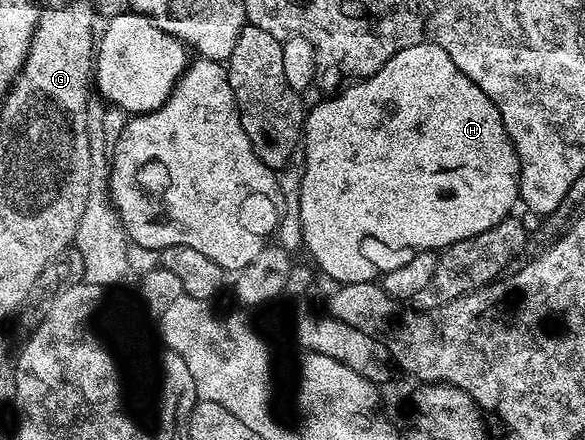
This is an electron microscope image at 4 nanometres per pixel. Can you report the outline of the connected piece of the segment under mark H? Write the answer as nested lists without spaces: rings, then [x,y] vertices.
[[[423,43],[420,45],[413,45],[404,51],[400,51],[396,55],[392,55],[392,59],[388,59],[388,63],[384,63],[384,67],[380,67],[380,71],[376,71],[376,75],[366,77],[363,81],[355,81],[352,85],[347,85],[345,89],[341,90],[337,95],[327,96],[325,99],[319,100],[307,112],[304,122],[304,153],[306,149],[306,167],[301,170],[302,172],[302,191],[300,193],[300,223],[303,227],[303,241],[305,252],[310,252],[309,260],[313,262],[319,270],[323,269],[328,276],[332,277],[336,283],[344,285],[351,285],[352,283],[360,283],[361,281],[371,280],[372,274],[370,269],[366,266],[366,257],[362,254],[362,248],[365,247],[366,241],[374,240],[379,241],[388,249],[395,249],[396,252],[405,254],[407,251],[441,251],[447,245],[456,243],[460,239],[468,239],[472,235],[480,235],[480,231],[488,231],[488,227],[492,227],[496,223],[500,223],[505,217],[511,216],[512,210],[510,209],[519,200],[518,195],[518,156],[514,150],[512,139],[508,135],[508,131],[504,127],[504,119],[500,119],[500,111],[496,107],[496,103],[492,103],[492,99],[488,99],[488,95],[484,95],[484,91],[480,91],[480,87],[476,87],[476,83],[472,83],[468,79],[468,75],[464,75],[464,71],[460,71],[460,67],[456,67],[456,63],[452,63],[452,58],[448,56],[448,51],[444,51],[444,47],[433,43]]]

